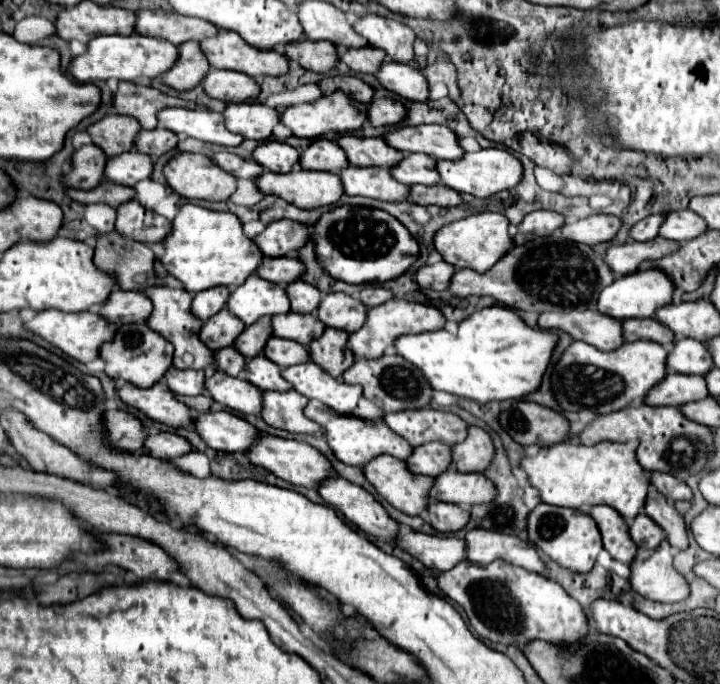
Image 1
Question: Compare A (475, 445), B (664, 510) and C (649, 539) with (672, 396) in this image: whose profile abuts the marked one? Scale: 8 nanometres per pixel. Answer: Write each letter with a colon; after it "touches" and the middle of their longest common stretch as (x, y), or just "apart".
A: apart
B: apart
C: apart

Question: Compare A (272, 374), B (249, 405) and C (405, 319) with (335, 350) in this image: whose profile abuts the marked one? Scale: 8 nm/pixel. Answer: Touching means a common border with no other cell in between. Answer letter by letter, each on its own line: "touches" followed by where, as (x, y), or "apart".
A: apart
B: apart
C: touches (349, 347)

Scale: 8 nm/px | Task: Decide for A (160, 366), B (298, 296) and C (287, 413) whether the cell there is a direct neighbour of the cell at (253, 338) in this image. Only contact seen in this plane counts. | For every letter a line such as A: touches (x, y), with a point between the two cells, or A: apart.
A: apart
B: apart
C: apart

